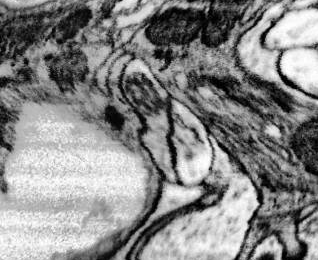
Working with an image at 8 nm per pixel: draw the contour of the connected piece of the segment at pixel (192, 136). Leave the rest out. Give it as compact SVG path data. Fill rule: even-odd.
M170 98L170 120L172 120L170 144L174 150L174 170L178 182L184 186L202 184L204 178L210 174L210 166L212 166L212 146L208 140L208 130L204 122L188 106L184 106L174 98Z

